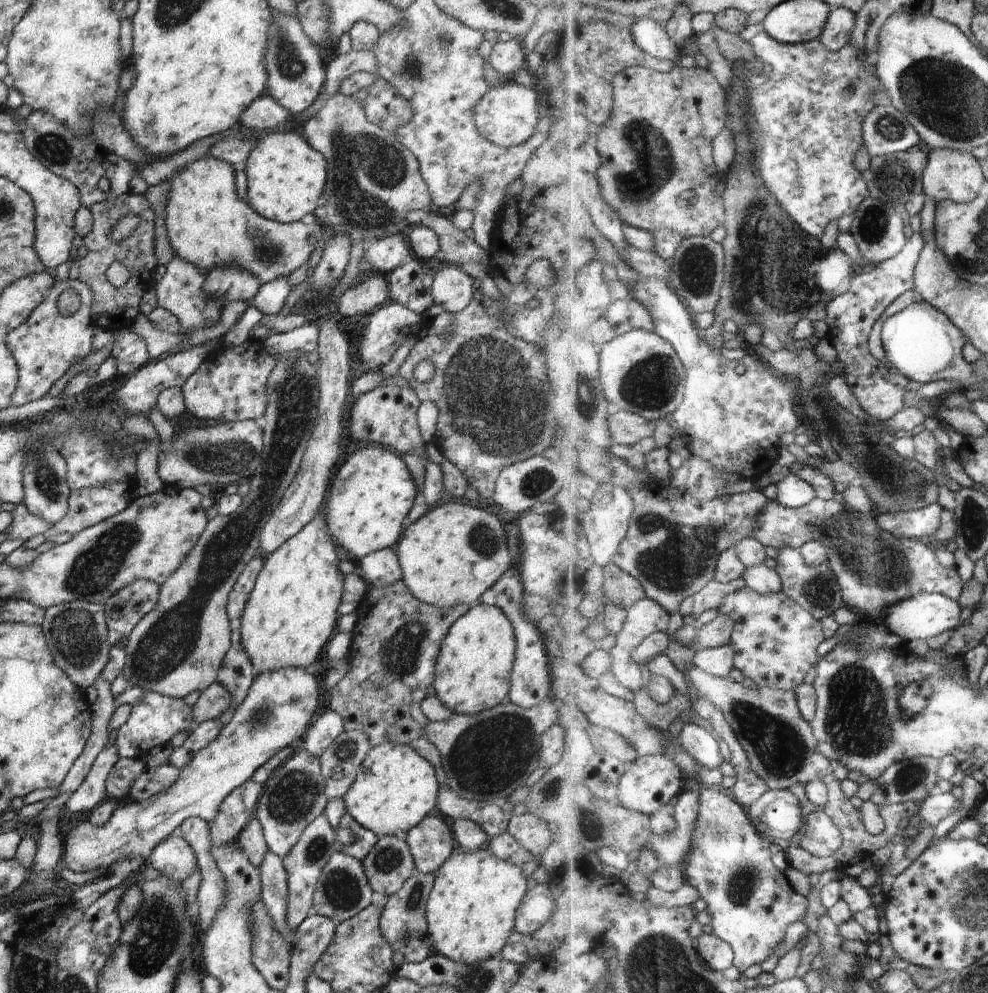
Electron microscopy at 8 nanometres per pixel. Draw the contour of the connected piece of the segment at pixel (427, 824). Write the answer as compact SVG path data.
M436 813L426 815L406 834L416 871L434 874L447 860L452 851L452 829Z

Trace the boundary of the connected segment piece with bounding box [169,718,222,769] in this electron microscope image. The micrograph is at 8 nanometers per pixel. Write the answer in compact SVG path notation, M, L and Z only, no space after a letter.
M220 718L203 722L190 732L187 740L182 744L175 757L169 760L169 764L176 768L182 769L185 757L193 757L199 752L199 749L206 748L222 730Z

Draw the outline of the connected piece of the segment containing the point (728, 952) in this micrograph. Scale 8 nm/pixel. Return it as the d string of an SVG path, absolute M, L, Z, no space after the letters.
M702 934L698 938L698 947L710 966L717 971L724 972L735 966L735 950L733 946L716 934Z

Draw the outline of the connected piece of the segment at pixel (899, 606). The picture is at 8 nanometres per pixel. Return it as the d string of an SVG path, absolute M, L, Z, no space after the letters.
M942 593L917 594L912 598L891 604L888 610L884 611L884 624L888 626L888 630L896 632L898 636L902 636L906 640L940 636L946 630L956 628L960 624L960 620L962 620L962 608L960 608L960 604L958 604L958 601Z

